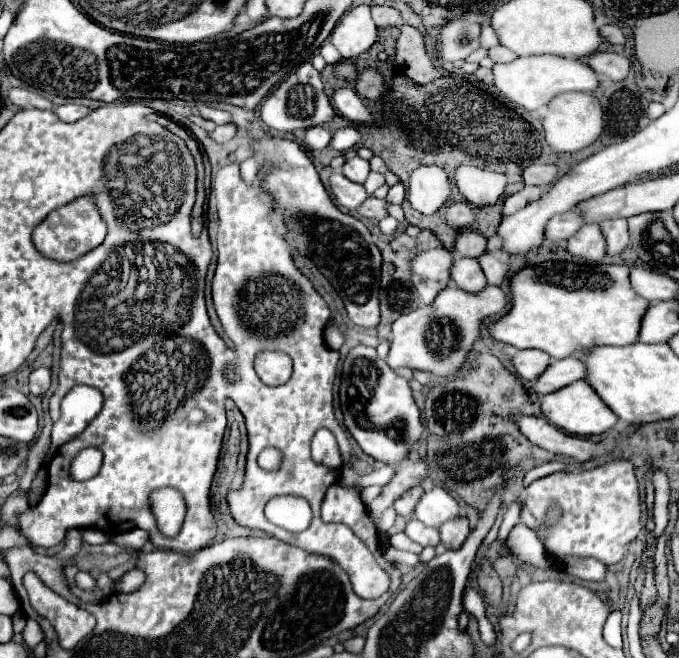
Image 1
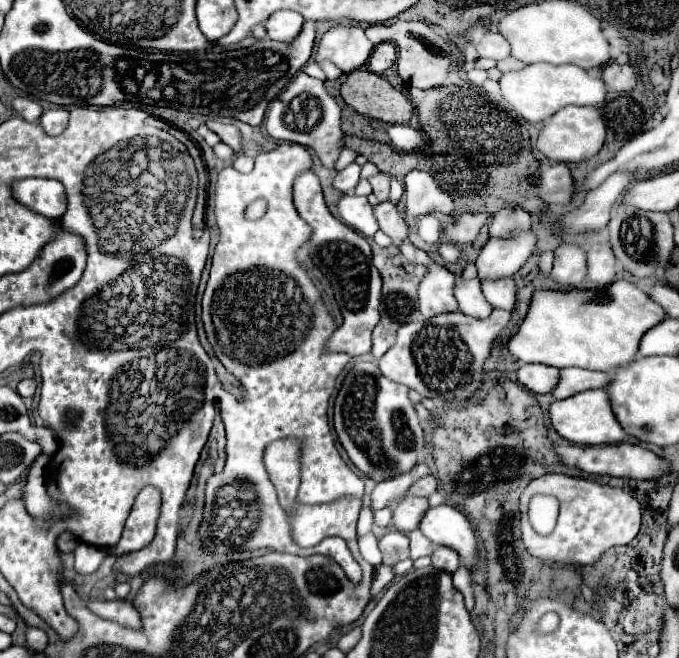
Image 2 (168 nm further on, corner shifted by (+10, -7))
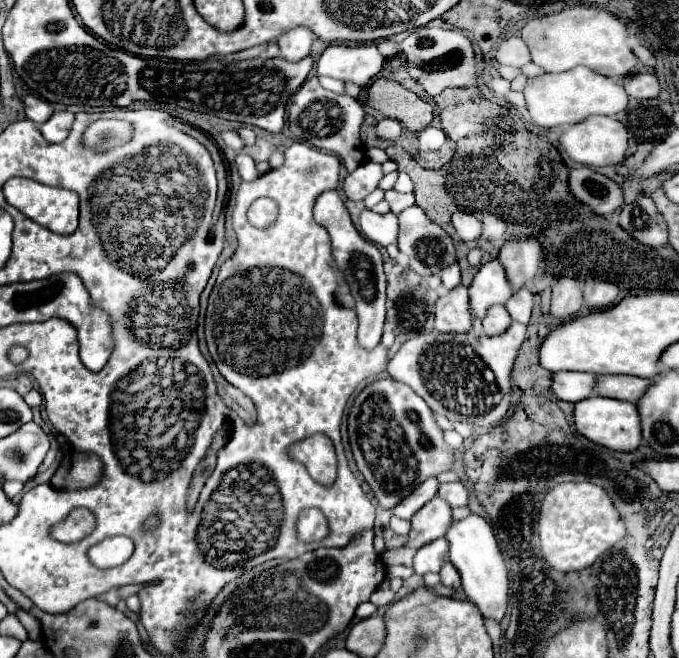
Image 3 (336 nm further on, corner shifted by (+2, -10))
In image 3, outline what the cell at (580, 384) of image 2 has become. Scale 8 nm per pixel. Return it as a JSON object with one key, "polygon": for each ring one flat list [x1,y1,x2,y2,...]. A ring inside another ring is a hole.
{"polygon":[[606,375,606,377,598,379,594,393,602,395,602,397,612,397,612,399,636,403,646,393,648,385,650,385,650,379,642,379,642,377]]}

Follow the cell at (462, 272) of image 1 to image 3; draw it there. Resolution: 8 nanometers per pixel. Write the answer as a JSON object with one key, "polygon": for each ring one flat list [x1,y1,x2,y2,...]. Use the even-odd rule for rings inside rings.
{"polygon":[[494,305,494,307,490,307,486,319,482,321,482,325,484,325,484,333,490,335,490,337,500,335,502,331,506,331,506,327,508,327,510,323,512,323,512,319,510,319,506,307,502,307,502,305]]}

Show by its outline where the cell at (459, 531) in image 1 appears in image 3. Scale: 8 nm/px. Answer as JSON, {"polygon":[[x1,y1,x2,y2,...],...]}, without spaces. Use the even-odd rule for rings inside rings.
{"polygon":[[446,563,446,567,440,569,440,577,442,577,442,585,444,587,452,587,452,589,460,589,460,575,454,569,452,563]]}

